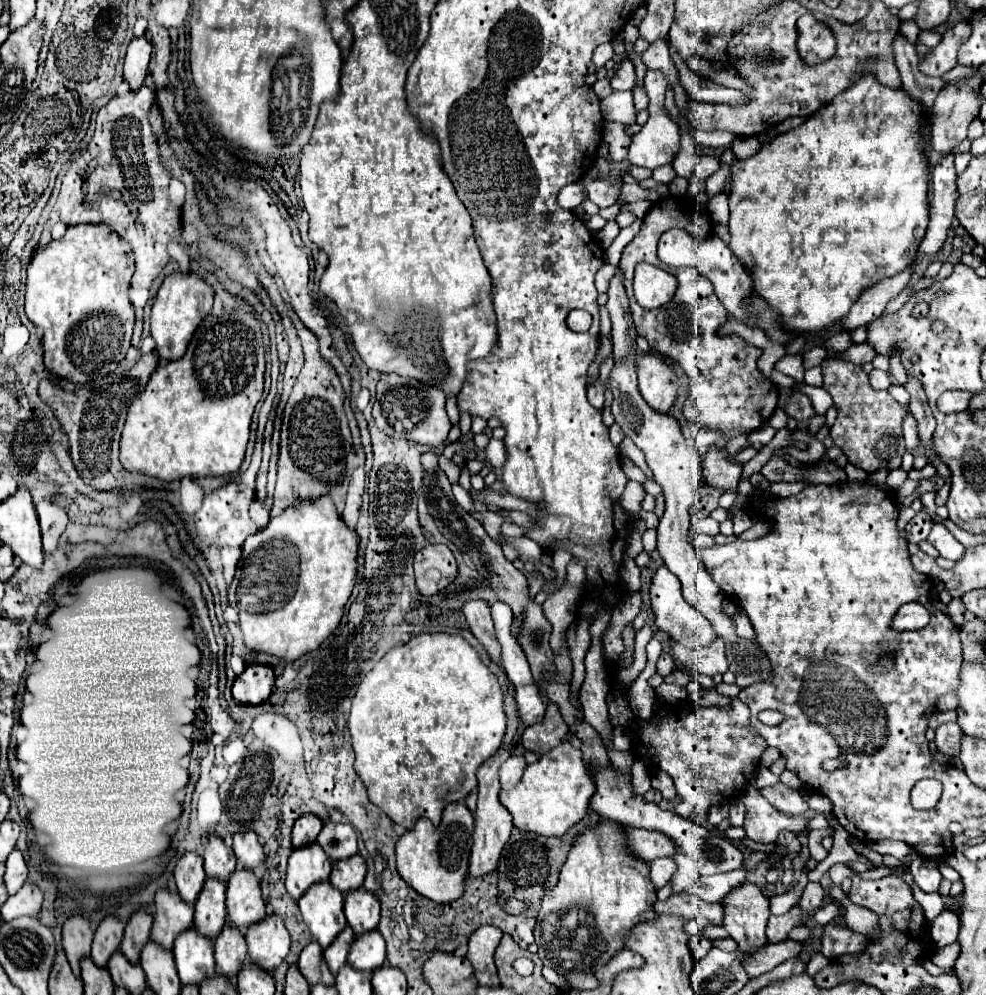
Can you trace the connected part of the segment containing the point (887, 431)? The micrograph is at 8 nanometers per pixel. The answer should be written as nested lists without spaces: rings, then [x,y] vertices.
[[[828,350],[828,358],[822,362],[822,388],[832,396],[838,410],[836,422],[830,428],[830,438],[834,446],[842,448],[846,460],[872,474],[876,470],[900,468],[902,456],[906,452],[902,438],[902,422],[906,418],[906,408],[900,406],[886,390],[874,390],[868,382],[868,374],[862,366],[838,358],[838,350]]]

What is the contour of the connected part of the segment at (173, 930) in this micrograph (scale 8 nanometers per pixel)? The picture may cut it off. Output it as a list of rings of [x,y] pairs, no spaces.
[[[158,890],[156,892],[156,918],[152,924],[152,942],[160,944],[164,950],[172,950],[174,940],[182,932],[192,928],[192,920],[194,920],[194,906],[186,906],[186,902],[178,898],[178,894],[170,894],[168,890]]]

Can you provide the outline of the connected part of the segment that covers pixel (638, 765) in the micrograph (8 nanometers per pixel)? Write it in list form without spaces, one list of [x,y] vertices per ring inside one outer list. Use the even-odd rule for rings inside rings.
[[[636,759],[631,768],[632,784],[636,795],[644,795],[651,789],[651,778],[648,767],[640,759]]]

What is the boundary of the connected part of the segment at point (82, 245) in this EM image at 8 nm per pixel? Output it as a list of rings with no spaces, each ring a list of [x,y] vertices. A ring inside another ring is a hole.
[[[106,224],[72,226],[60,240],[36,250],[26,278],[26,316],[44,330],[48,372],[86,384],[110,374],[124,360],[134,328],[134,310],[128,300],[132,272],[130,246]]]

